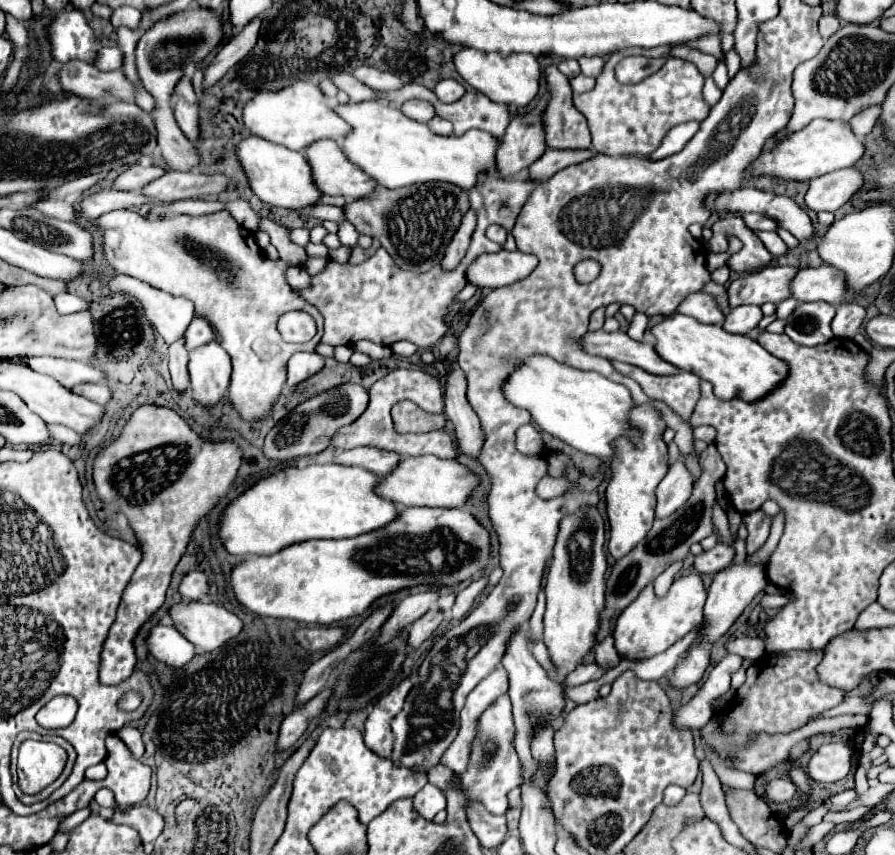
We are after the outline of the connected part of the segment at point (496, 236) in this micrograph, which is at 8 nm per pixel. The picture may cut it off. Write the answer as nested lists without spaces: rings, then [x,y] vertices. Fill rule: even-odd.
[[[489,225],[489,227],[487,227],[487,231],[485,231],[485,235],[487,235],[491,241],[499,243],[501,247],[505,245],[505,239],[507,239],[507,231],[505,231],[503,227],[499,227],[499,225]]]

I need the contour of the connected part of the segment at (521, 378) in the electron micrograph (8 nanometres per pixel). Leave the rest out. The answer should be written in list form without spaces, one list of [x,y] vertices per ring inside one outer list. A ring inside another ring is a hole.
[[[535,355],[511,373],[505,381],[503,393],[513,405],[531,411],[533,423],[541,431],[561,439],[577,451],[595,455],[601,461],[601,467],[611,465],[615,457],[615,439],[627,437],[635,447],[639,447],[641,431],[629,419],[631,409],[635,407],[631,391],[595,371],[579,371],[557,363],[551,357]]]

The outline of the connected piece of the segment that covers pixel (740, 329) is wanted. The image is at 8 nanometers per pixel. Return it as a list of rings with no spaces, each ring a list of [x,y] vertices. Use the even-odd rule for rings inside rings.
[[[741,305],[741,307],[735,307],[729,311],[729,315],[725,317],[723,329],[729,333],[747,335],[751,329],[757,327],[761,317],[763,317],[763,313],[757,305]]]

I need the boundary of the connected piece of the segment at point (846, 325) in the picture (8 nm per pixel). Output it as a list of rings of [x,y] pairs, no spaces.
[[[857,303],[839,305],[837,315],[835,315],[833,323],[831,323],[831,329],[833,329],[835,337],[853,339],[861,331],[863,319],[865,319],[865,309],[861,305],[857,305]]]

